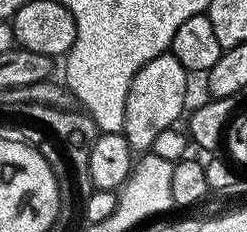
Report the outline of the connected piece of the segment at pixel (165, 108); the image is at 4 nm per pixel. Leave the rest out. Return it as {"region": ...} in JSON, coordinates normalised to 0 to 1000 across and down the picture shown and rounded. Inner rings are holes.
{"region":[[[692,224],[636,237],[611,267],[587,272],[555,306],[547,336],[534,341],[530,371],[518,375],[518,405],[506,427],[502,543],[494,552],[498,582],[538,642],[615,642],[628,595],[644,582],[644,560],[696,547],[717,526],[713,513],[733,491],[737,500],[745,496],[749,470],[741,474],[741,466],[757,414],[757,341],[765,341],[765,315]]]}

